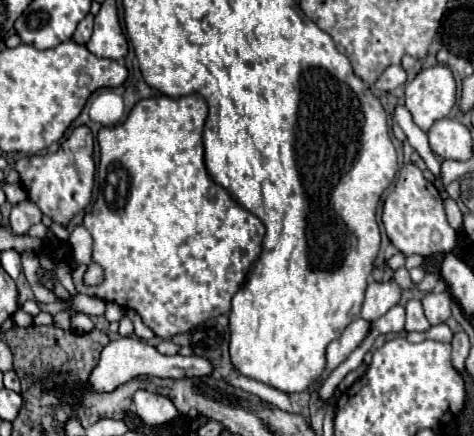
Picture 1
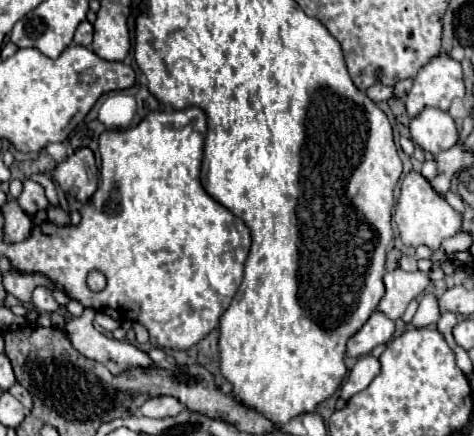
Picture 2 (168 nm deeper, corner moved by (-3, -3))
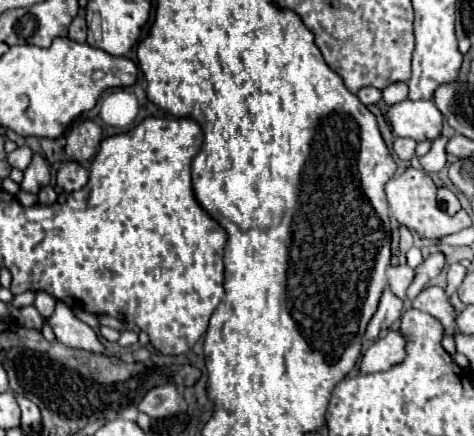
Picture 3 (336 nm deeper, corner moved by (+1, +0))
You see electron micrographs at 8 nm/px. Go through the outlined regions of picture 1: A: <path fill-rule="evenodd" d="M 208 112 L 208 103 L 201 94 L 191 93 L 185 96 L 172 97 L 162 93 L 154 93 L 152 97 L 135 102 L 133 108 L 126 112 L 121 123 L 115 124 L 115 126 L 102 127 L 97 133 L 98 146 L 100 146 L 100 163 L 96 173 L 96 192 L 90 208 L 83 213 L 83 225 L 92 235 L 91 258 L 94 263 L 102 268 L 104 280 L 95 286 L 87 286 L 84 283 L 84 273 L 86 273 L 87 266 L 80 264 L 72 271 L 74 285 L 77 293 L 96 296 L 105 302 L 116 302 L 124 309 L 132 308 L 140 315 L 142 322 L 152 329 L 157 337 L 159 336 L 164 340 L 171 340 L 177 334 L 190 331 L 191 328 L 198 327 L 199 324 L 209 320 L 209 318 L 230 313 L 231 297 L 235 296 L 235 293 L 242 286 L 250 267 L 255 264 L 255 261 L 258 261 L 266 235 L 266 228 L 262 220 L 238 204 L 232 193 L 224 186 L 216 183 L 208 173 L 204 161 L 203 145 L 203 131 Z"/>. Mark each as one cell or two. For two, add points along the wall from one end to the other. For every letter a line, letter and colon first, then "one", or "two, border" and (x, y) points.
A: one

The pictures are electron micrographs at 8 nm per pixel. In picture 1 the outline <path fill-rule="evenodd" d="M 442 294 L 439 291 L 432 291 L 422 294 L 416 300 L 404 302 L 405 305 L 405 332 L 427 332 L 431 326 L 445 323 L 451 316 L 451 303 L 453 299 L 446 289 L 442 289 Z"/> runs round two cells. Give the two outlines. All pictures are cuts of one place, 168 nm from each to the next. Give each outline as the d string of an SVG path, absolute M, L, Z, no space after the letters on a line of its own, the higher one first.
M442 289L442 294L439 291L432 291L420 296L424 316L431 326L445 323L451 316L451 303L453 299L446 289Z
M420 297L410 302L404 302L405 305L405 332L427 332L431 327L428 323L421 303Z

